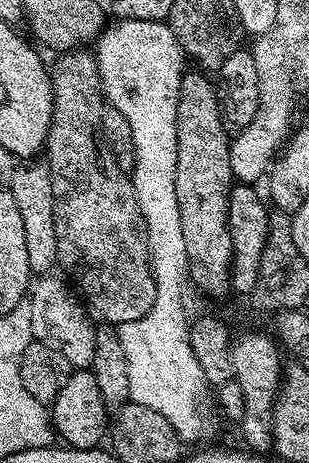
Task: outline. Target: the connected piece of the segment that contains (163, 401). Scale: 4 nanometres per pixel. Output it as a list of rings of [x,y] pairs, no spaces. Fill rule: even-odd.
[[[115,19],[109,26],[103,28],[101,36],[98,37],[96,55],[105,103],[120,110],[120,114],[128,118],[128,126],[132,126],[134,143],[132,179],[146,223],[150,269],[156,284],[156,302],[152,302],[152,310],[144,314],[144,318],[136,322],[124,322],[116,328],[120,346],[124,349],[124,358],[128,362],[130,400],[140,406],[148,406],[148,410],[156,410],[156,414],[161,414],[168,421],[168,426],[176,430],[179,440],[183,442],[198,440],[206,432],[206,416],[202,413],[204,381],[200,362],[196,354],[192,354],[188,319],[186,320],[186,300],[182,297],[186,288],[188,289],[190,267],[188,250],[184,246],[184,233],[180,227],[180,206],[176,206],[176,106],[180,98],[184,53],[180,42],[176,42],[169,23]]]

